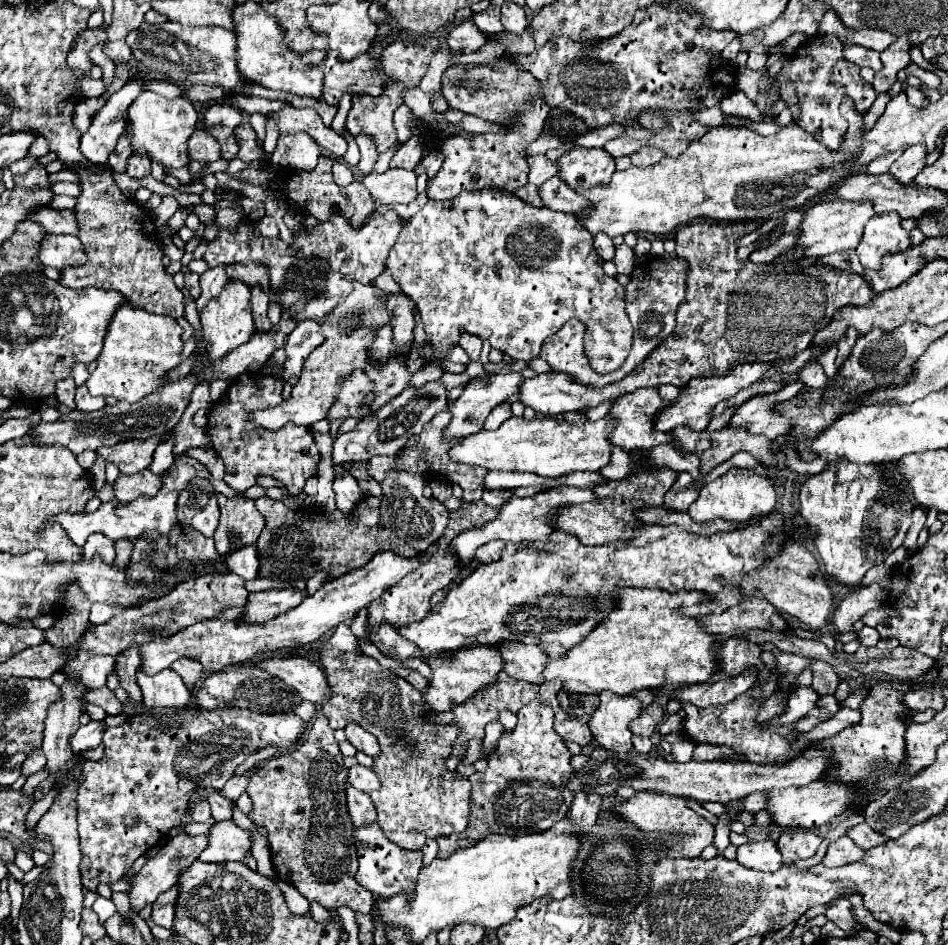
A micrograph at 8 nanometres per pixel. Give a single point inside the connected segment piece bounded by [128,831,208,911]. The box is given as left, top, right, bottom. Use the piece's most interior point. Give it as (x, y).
(162, 871)

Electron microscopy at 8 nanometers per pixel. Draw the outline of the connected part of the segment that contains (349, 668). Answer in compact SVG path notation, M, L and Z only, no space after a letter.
M340 623L324 643L320 663L332 689L332 697L322 707L330 727L336 731L348 723L358 723L380 743L380 755L374 757L372 771L380 777L382 787L370 793L370 797L376 805L378 825L384 835L402 849L418 851L428 837L436 839L462 833L468 827L470 815L470 783L468 777L446 767L460 727L428 723L426 717L430 711L424 711L420 691L406 679L386 681L390 671L362 653L356 635L346 623Z

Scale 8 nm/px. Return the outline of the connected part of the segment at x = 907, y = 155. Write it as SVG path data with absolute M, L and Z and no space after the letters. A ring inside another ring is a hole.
M916 145L916 147L908 147L900 159L896 159L892 163L892 167L888 169L888 173L898 179L904 185L912 185L912 179L926 167L926 151L924 147Z

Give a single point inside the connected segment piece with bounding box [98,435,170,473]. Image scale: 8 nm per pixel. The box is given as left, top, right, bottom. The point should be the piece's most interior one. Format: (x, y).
(131, 456)

